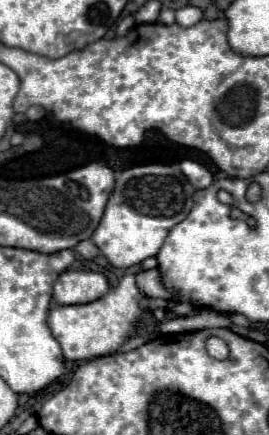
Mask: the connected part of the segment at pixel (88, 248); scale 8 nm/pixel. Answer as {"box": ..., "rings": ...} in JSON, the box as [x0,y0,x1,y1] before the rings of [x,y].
{"box":[75,239,99,259],"rings":[[[85,239],[83,243],[75,245],[75,251],[83,257],[83,259],[95,259],[99,255],[99,249],[95,247],[95,243],[91,239]]]}

